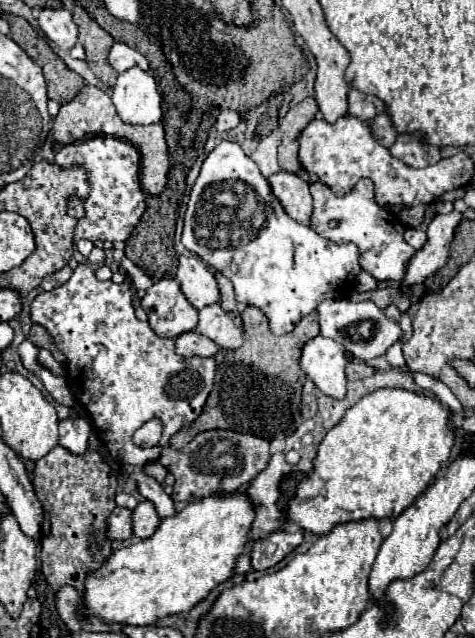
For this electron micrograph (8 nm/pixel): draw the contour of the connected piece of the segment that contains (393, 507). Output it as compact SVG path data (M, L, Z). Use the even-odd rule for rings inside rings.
M380 388L364 396L346 416L328 430L314 458L312 474L300 482L296 498L288 506L288 516L304 530L328 534L336 524L364 518L398 518L414 500L432 484L438 470L450 460L454 448L454 428L450 428L450 412L430 394L410 392L404 388Z

